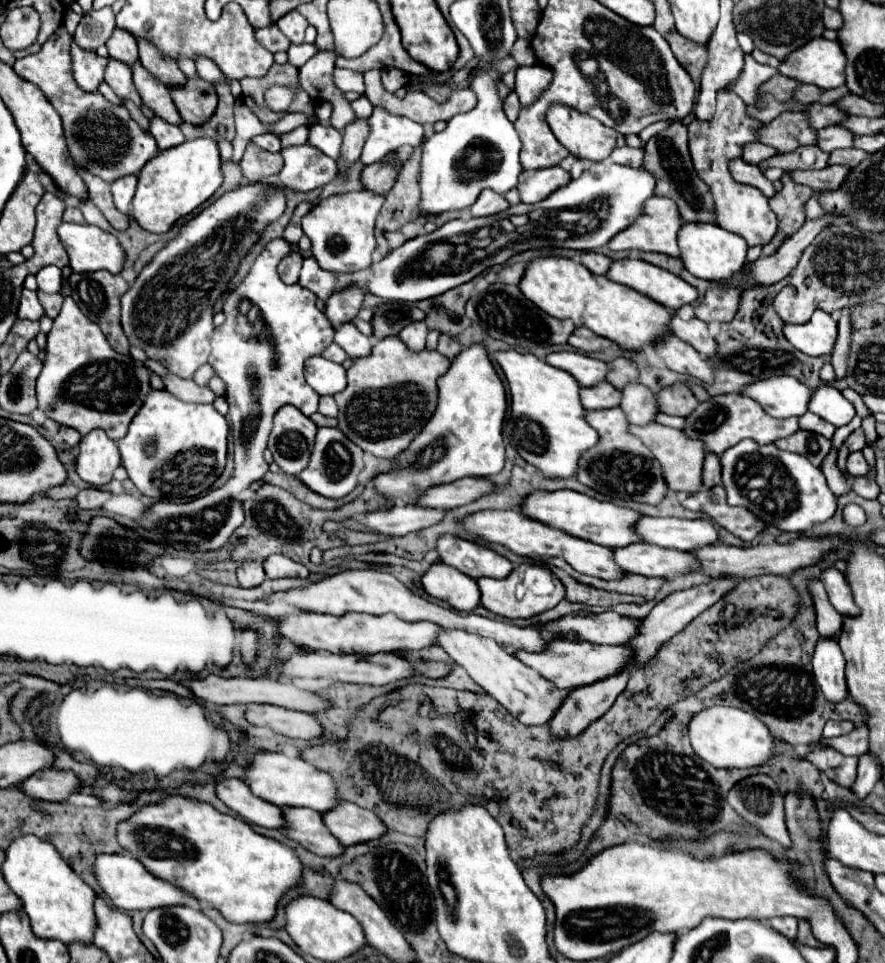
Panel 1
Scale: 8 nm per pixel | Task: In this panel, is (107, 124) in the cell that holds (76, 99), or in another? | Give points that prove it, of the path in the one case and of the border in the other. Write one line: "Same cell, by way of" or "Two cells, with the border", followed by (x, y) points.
Same cell, by way of (88, 117)

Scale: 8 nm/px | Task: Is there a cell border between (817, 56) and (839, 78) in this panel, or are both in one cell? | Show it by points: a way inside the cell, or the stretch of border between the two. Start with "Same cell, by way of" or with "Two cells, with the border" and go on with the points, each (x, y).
Same cell, by way of (819, 65)

